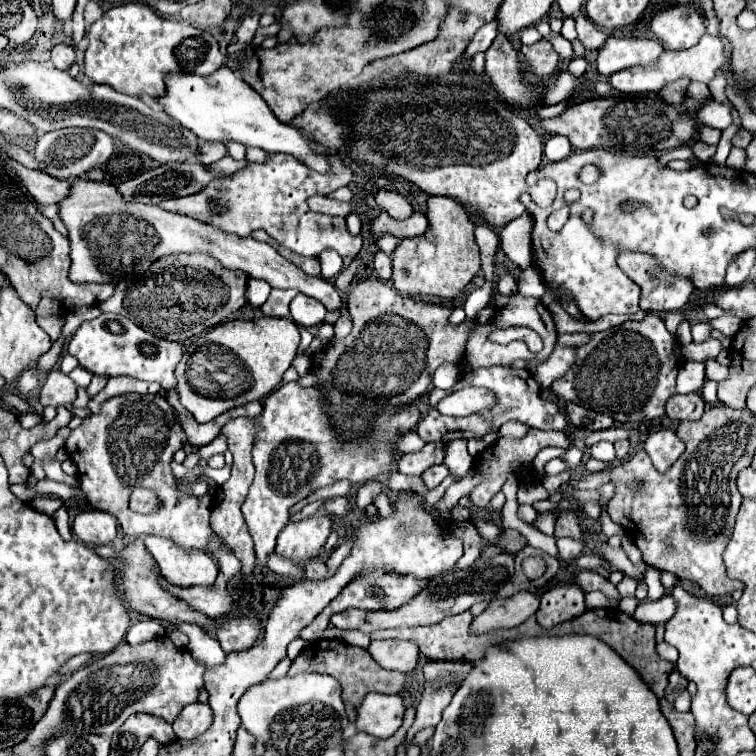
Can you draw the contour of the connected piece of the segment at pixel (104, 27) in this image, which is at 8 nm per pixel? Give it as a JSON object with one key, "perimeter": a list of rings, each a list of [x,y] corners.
{"perimeter":[[[140,2],[110,8],[90,26],[88,40],[84,74],[94,84],[108,84],[116,92],[128,96],[164,96],[164,80],[168,74],[192,72],[208,76],[226,62],[226,56],[220,54],[218,44],[208,30],[162,18],[150,6]]]}

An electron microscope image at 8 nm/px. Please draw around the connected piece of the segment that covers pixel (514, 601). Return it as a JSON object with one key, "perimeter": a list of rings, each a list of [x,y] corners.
{"perimeter":[[[518,592],[510,598],[492,600],[486,610],[474,618],[474,624],[470,624],[470,632],[484,634],[490,630],[520,626],[526,618],[536,614],[538,604],[540,598],[532,592]]]}

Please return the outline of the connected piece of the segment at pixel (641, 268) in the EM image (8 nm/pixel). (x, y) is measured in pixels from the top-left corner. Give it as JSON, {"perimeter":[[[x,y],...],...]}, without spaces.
{"perimeter":[[[622,250],[616,262],[642,288],[640,308],[644,312],[676,312],[688,302],[694,290],[688,280],[660,270],[650,254]]]}

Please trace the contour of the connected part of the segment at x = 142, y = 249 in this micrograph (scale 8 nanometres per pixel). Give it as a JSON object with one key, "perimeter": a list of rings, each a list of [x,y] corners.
{"perimeter":[[[82,178],[76,180],[72,184],[70,196],[66,196],[60,204],[60,218],[68,228],[72,250],[72,282],[118,284],[124,276],[146,272],[146,268],[150,268],[150,264],[154,264],[162,256],[202,252],[214,256],[222,266],[230,270],[244,270],[252,278],[266,280],[272,288],[296,288],[298,292],[320,300],[328,312],[340,312],[344,308],[338,290],[330,282],[318,276],[306,276],[300,268],[282,258],[270,244],[258,242],[254,238],[226,234],[190,216],[166,212],[160,206],[122,200],[122,194],[114,184]]]}

